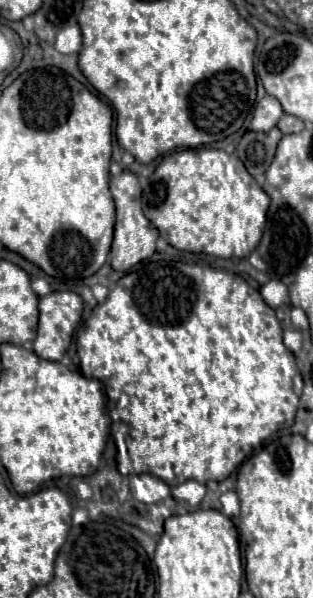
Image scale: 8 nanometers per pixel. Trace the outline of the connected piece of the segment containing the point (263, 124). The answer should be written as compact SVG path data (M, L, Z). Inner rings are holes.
M263 96L257 104L255 104L255 112L253 112L253 120L251 120L251 130L255 132L269 132L277 120L283 116L283 108L279 104L277 98L273 96Z

